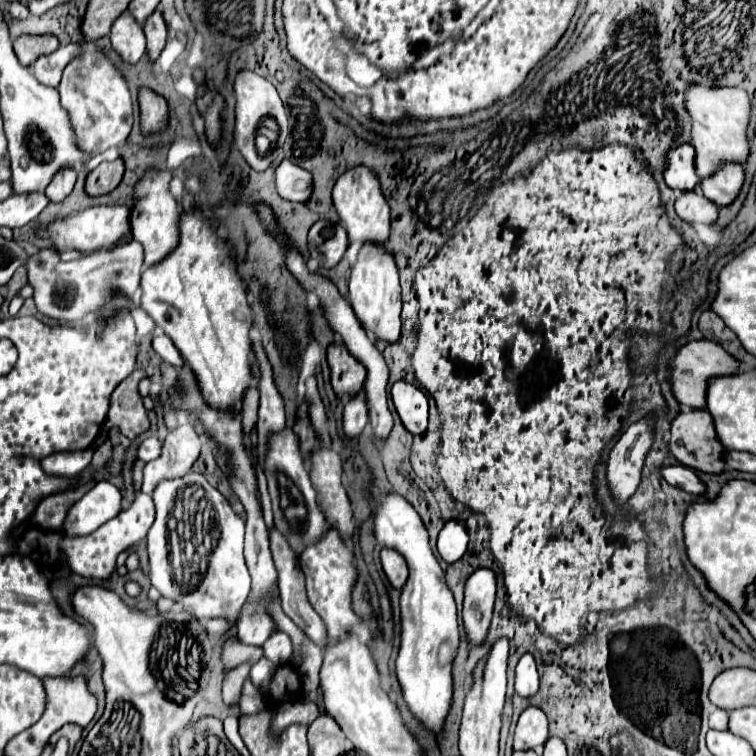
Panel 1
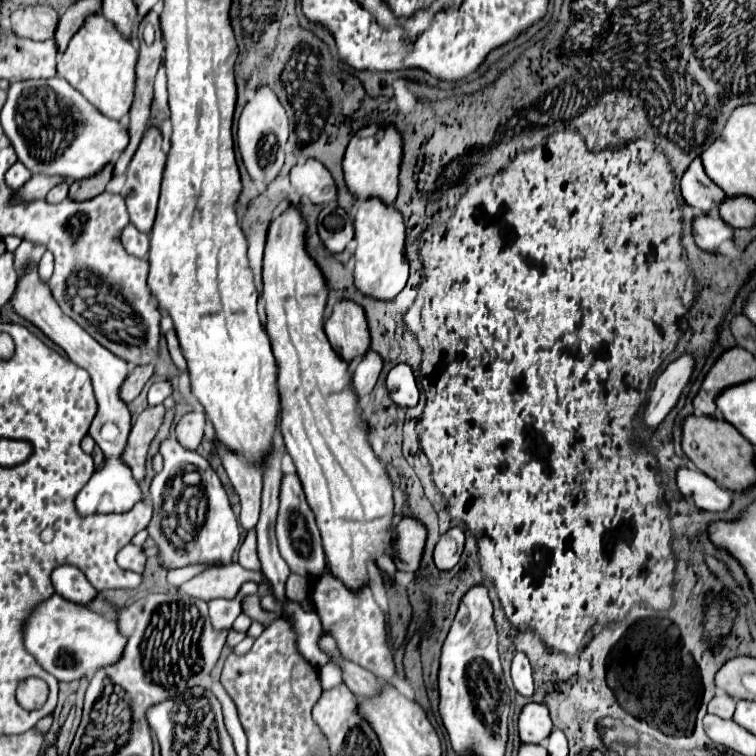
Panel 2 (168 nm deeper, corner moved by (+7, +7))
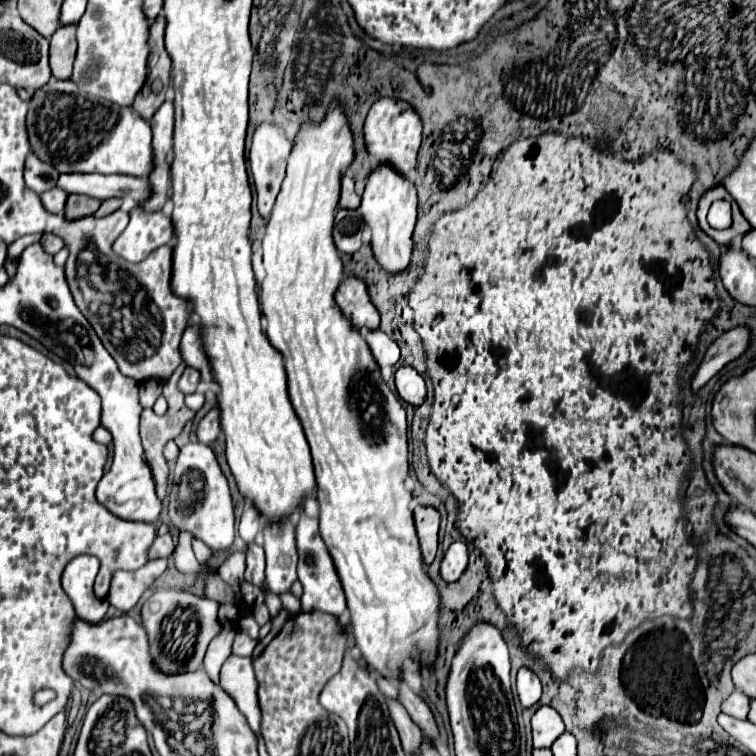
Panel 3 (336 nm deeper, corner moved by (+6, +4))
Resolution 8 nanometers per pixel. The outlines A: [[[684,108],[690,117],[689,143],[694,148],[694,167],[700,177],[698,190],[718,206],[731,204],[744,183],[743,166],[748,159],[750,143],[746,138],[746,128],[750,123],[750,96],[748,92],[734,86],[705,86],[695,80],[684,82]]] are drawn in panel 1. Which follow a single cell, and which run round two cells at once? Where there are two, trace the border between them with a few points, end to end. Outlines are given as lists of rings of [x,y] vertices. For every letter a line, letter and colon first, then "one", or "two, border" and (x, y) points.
A: two, border (742, 166), (738, 162), (720, 161), (711, 174), (700, 178)

